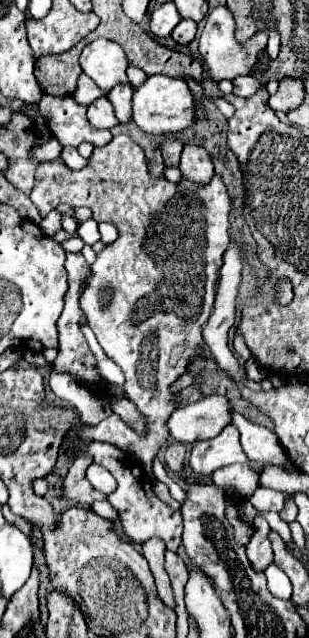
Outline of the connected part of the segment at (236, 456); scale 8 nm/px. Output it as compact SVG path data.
M227 425L217 437L193 443L191 467L199 475L211 475L215 469L231 463L249 463L239 445L239 431L235 425Z

